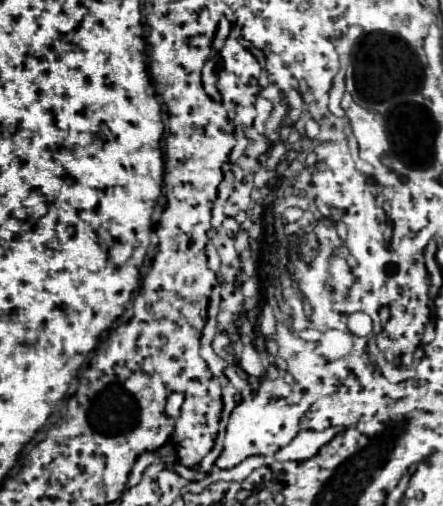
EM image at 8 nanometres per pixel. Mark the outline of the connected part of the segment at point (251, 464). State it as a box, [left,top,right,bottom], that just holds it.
[220,456,258,483]

